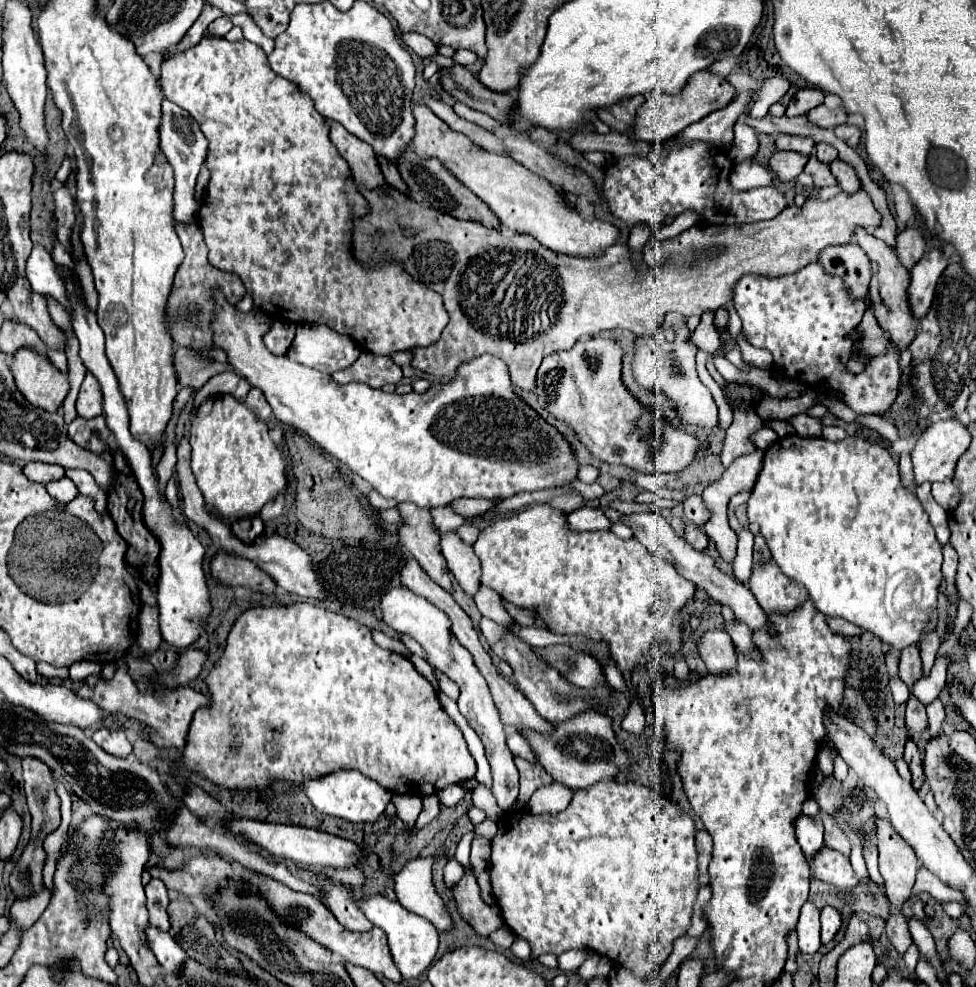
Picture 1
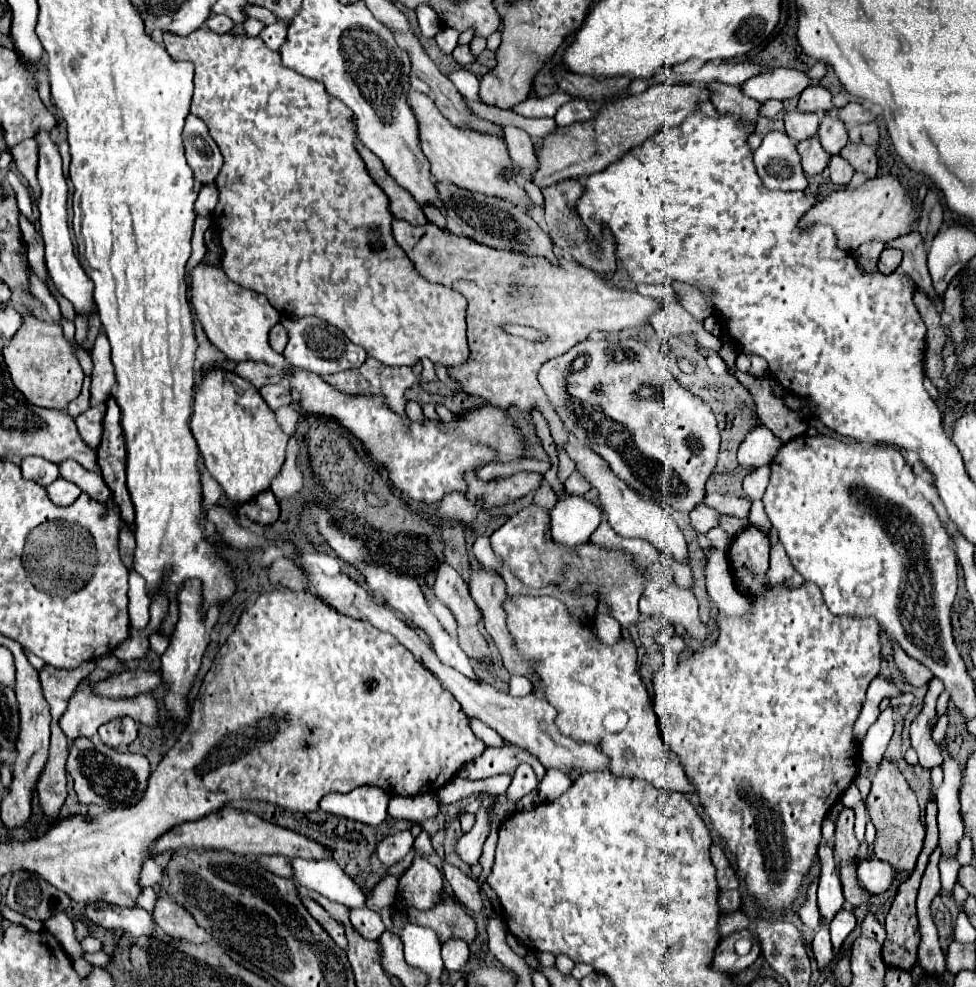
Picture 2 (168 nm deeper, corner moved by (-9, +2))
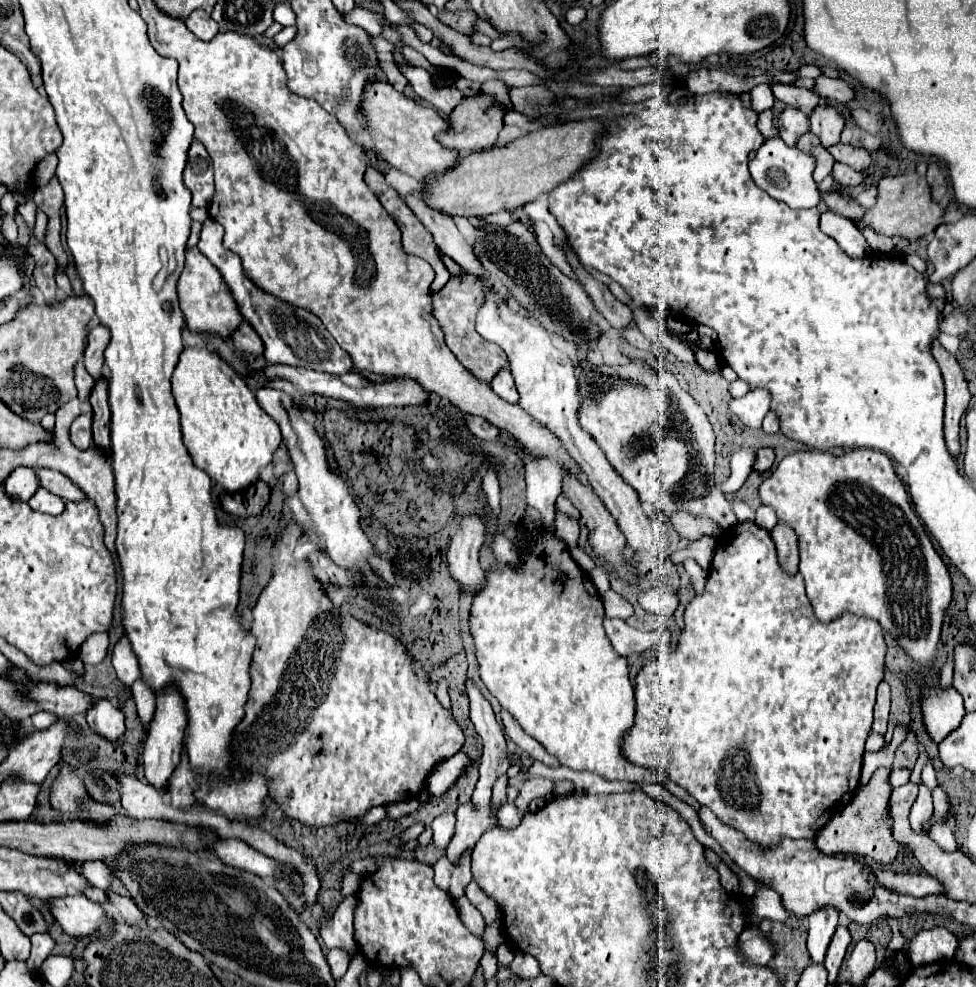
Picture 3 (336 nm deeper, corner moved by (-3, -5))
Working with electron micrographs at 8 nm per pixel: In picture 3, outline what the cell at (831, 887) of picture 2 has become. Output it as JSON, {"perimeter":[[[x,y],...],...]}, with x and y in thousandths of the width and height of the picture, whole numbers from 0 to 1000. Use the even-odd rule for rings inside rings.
{"perimeter":[[[845,920],[845,924],[837,924],[837,928],[829,928],[829,950],[827,963],[833,977],[843,977],[847,958],[858,940],[858,922]]]}

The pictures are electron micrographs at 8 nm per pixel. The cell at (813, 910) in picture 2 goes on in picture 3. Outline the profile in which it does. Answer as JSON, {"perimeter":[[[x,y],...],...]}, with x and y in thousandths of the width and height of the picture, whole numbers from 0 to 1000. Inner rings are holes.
{"perimeter":[[[776,900],[776,904],[772,906],[772,926],[778,934],[804,934],[808,928],[813,928],[804,922],[798,906],[788,900]]]}

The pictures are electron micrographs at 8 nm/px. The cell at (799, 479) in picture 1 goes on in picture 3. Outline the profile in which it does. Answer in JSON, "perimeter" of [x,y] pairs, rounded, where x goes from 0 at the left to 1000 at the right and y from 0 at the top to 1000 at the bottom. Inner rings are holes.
{"perimeter":[[[886,454],[870,456],[864,462],[813,458],[784,484],[778,501],[782,511],[790,511],[796,517],[796,525],[810,531],[819,543],[819,580],[825,586],[827,606],[841,630],[851,630],[862,620],[894,626],[935,669],[956,675],[966,622],[974,610],[974,586],[933,513],[925,488],[905,458]]]}

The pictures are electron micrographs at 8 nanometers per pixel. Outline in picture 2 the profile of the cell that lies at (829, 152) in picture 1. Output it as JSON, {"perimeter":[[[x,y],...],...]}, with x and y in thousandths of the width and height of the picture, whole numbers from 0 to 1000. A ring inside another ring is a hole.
{"perimeter":[[[845,119],[845,121],[841,123],[839,133],[837,133],[837,139],[839,139],[843,151],[845,151],[849,157],[858,157],[858,155],[870,145],[866,127],[864,127],[860,121],[853,121],[853,119]]]}

